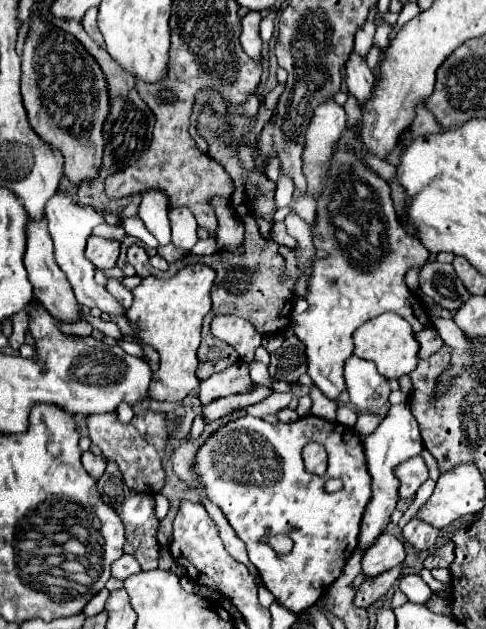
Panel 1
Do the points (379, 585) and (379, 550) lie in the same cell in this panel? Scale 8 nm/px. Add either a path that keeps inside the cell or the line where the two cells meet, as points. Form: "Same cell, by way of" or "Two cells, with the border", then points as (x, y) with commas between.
Two cells, with the border (366, 579), (373, 579), (374, 577), (379, 577), (380, 575), (382, 575), (382, 573), (385, 573), (386, 571), (393, 569), (395, 566), (402, 565)

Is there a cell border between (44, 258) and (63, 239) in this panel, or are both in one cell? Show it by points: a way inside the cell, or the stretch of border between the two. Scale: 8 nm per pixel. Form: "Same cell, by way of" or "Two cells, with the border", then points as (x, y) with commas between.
Two cells, with the border (46, 221), (50, 237), (53, 241), (54, 259), (58, 267), (68, 278), (75, 298), (81, 307)

